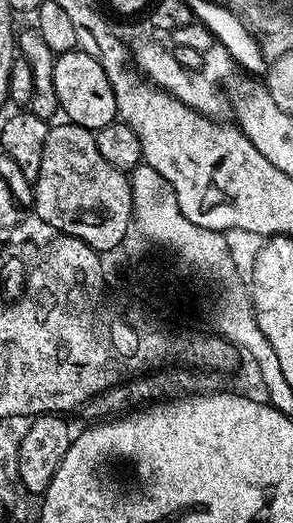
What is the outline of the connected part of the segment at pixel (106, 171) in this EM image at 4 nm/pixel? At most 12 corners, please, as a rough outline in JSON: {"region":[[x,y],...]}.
{"region":[[49,126],[34,215],[96,251],[134,223],[93,132]]}

